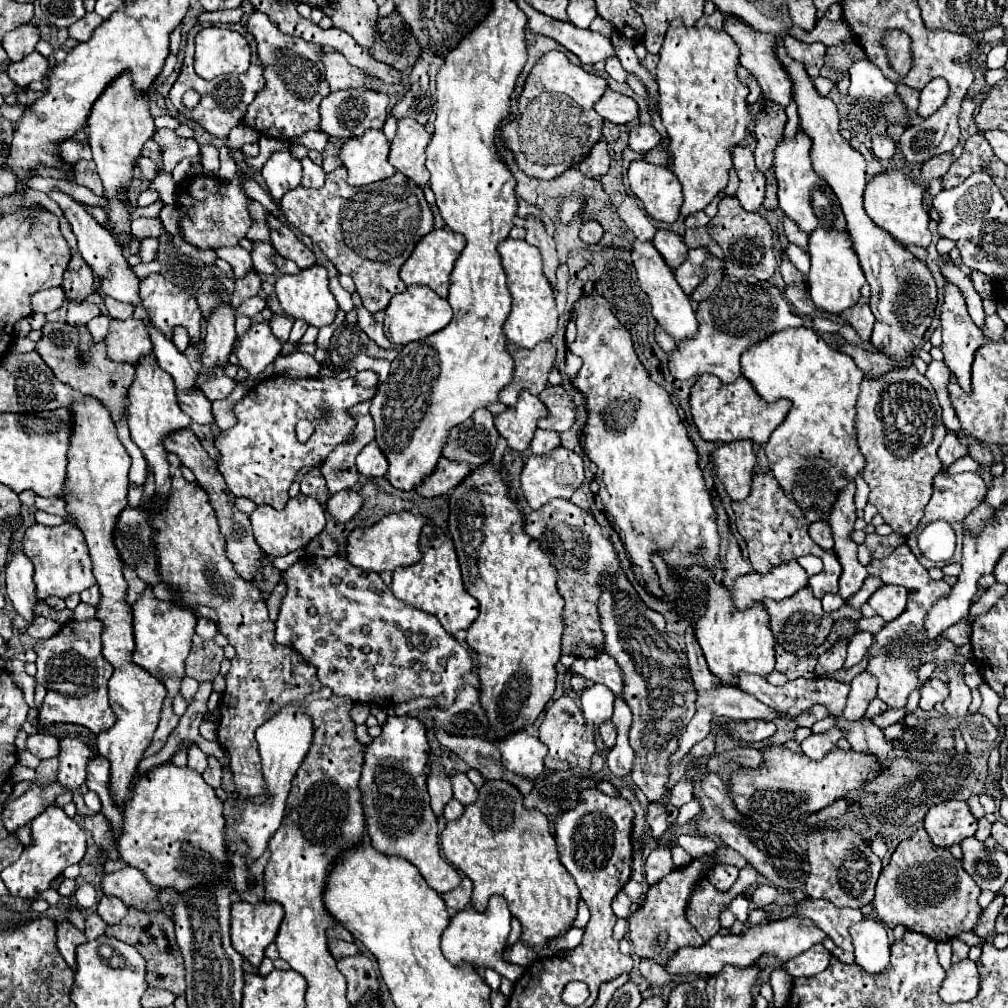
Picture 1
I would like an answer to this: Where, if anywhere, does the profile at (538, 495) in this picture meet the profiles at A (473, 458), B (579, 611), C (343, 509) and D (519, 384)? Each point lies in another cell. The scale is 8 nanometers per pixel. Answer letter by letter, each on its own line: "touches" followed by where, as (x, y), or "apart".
A: apart
B: touches (549, 501)
C: apart
D: apart

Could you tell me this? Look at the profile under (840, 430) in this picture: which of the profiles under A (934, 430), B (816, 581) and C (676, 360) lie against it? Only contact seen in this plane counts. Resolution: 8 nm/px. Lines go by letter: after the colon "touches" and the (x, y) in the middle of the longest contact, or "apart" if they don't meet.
A: touches (855, 427)
B: touches (793, 496)
C: touches (760, 341)

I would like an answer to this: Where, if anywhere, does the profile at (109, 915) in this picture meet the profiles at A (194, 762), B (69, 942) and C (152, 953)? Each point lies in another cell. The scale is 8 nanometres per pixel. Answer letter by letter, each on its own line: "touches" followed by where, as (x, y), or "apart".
A: apart
B: apart
C: touches (120, 919)

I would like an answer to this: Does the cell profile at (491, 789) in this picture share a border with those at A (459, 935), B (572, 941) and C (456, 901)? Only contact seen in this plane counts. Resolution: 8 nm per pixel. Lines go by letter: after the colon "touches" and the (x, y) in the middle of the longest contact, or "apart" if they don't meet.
A: touches (488, 905)
B: touches (559, 936)
C: touches (472, 889)

